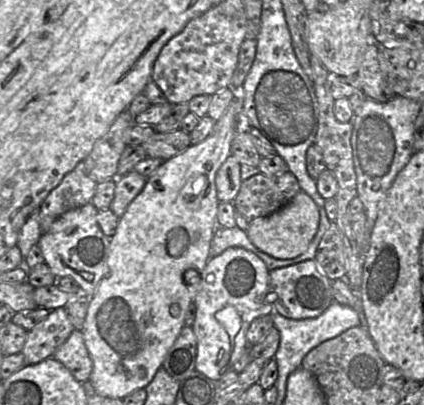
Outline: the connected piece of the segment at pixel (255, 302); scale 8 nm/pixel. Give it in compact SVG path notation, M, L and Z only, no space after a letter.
M230 247L210 258L202 271L198 290L192 292L196 306L193 331L197 337L195 370L211 380L218 380L232 370L249 346L246 332L257 317L274 312L269 270L253 252Z

